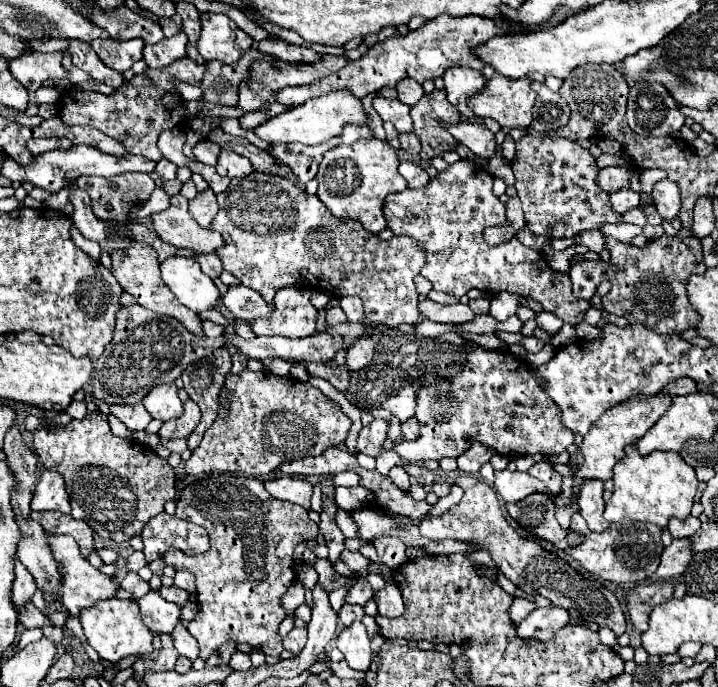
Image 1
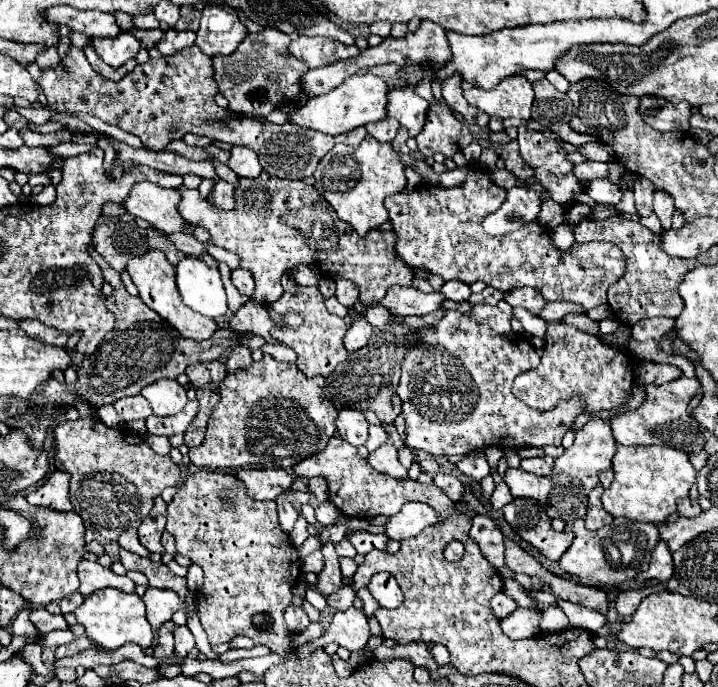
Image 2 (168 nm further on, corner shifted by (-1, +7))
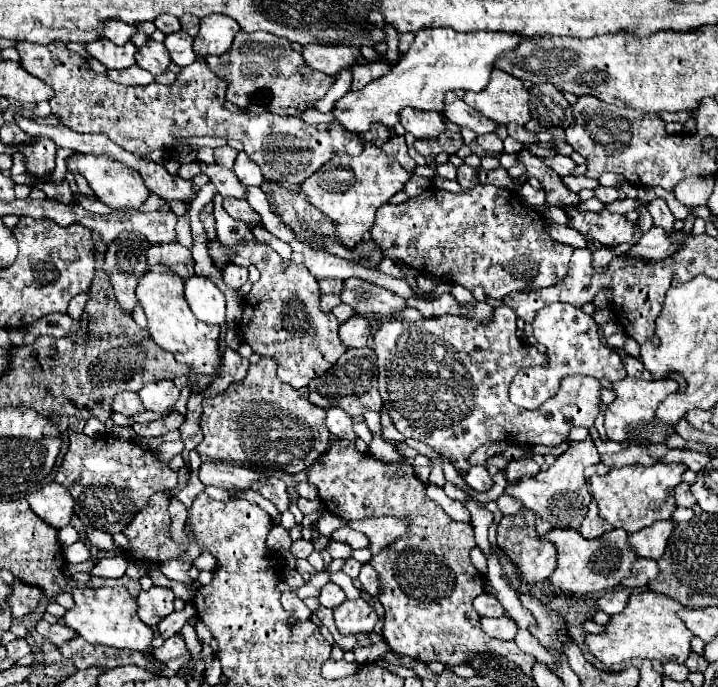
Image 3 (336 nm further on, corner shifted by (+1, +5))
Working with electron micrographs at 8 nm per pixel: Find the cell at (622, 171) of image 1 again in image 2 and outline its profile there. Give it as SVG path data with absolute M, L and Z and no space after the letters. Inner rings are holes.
M588 161L588 163L576 165L576 167L574 167L574 175L576 175L580 181L606 179L606 177L608 177L608 165L606 165L606 163L594 163L594 161Z

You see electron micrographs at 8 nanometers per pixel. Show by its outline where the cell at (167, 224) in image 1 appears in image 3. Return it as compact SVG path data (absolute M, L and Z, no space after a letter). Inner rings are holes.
M72 153L66 159L66 167L70 173L80 173L82 177L86 177L90 189L94 191L94 195L108 207L116 209L116 211L128 211L128 209L138 209L146 197L150 195L150 191L146 189L146 185L142 183L142 177L134 171L128 169L124 163L120 161L112 161L110 155L92 155L92 153Z

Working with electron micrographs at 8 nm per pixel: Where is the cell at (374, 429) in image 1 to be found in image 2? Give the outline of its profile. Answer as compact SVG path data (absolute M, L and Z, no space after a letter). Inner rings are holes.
M342 409L336 419L336 427L340 437L344 437L350 445L360 447L368 439L368 421L362 411L356 409Z

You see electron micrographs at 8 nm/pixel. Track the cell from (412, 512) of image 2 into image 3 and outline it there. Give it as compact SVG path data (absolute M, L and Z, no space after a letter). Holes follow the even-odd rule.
M394 517L356 519L356 521L348 521L348 525L356 531L364 533L370 539L368 549L372 555L382 551L386 545L390 545L394 539L398 539L398 535L402 535L402 531L406 531L406 523L402 523L400 519L394 519Z

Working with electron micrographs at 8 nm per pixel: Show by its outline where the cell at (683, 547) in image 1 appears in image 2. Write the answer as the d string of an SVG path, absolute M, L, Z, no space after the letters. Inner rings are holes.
M660 541L652 553L652 561L648 571L642 575L644 579L658 579L658 581L668 581L674 573L674 561L672 561L672 551L664 541Z

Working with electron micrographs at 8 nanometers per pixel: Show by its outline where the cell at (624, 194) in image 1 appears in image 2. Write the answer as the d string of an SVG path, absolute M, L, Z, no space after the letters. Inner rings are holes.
M594 179L594 181L590 181L586 193L588 193L594 201L598 201L598 203L608 203L608 205L616 205L616 203L620 203L622 197L624 197L624 191L622 191L616 183L612 183L612 181L608 181L608 179Z

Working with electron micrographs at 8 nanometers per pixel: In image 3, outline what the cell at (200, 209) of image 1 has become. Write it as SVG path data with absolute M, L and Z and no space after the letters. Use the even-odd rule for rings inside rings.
M224 199L224 211L234 219L242 219L244 223L262 223L262 217L246 201L240 199Z

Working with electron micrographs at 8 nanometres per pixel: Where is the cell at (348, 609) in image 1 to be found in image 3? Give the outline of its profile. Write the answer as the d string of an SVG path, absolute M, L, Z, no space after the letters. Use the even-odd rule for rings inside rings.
M326 583L324 587L322 587L322 591L320 591L320 597L318 597L318 601L320 601L320 605L322 607L336 607L338 603L342 603L346 599L346 595L344 595L344 591L336 585L336 583Z

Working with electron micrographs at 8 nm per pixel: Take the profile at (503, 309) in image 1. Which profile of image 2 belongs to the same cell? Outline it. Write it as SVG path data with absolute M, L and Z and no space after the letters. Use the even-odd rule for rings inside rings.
M502 299L498 305L490 307L490 305L474 305L472 307L472 313L470 315L462 315L458 311L446 311L444 319L432 327L432 329L424 329L422 331L422 343L418 343L416 347L410 349L410 353L406 355L404 359L404 365L402 365L402 377L400 377L400 385L398 385L398 395L402 399L402 413L406 417L406 447L414 449L414 451L424 451L424 453L430 453L434 457L438 455L464 455L466 451L470 449L476 449L476 447L490 447L490 445L496 445L496 447L506 447L506 449L520 449L520 447L544 447L544 445L560 445L564 433L570 429L574 417L578 413L582 413L582 405L572 399L568 403L560 403L556 409L552 411L538 411L538 409L532 409L528 405L524 405L522 401L518 401L518 397L512 393L512 381L516 379L516 375L528 371L528 369L534 369L534 365L538 365L540 357L536 353L536 349L530 345L530 341L524 337L524 335L516 335L510 327L510 319L512 319L512 307Z

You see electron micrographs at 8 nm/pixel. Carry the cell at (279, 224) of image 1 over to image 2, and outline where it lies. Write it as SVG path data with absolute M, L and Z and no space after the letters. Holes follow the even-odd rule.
M262 173L260 177L254 179L246 179L240 177L238 185L234 187L234 201L236 207L230 211L224 209L216 209L212 205L208 205L208 201L196 191L188 191L184 187L180 187L182 193L182 201L180 201L180 213L188 223L194 223L198 227L204 227L210 233L208 243L222 247L226 251L232 251L240 257L240 267L250 271L256 283L256 291L254 291L254 301L256 303L264 303L270 305L274 301L278 301L284 295L284 289L280 285L282 275L290 273L294 267L298 265L306 265L306 267L314 267L314 271L324 277L324 279L348 279L352 283L356 283L356 287L360 289L360 303L362 305L374 305L380 303L388 289L394 285L400 287L410 287L412 279L414 279L414 271L410 265L406 265L398 253L396 253L396 233L394 231L368 231L364 237L358 237L358 233L344 221L340 221L336 217L336 211L328 205L328 201L324 201L324 197L320 197L320 193L316 193L314 187L306 185L304 181L294 181L294 179L276 179L268 173Z

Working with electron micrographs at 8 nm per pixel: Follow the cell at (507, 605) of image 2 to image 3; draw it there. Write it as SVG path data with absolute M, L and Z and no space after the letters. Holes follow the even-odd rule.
M482 593L478 595L478 599L474 599L474 609L482 617L500 617L504 613L504 607L488 593Z

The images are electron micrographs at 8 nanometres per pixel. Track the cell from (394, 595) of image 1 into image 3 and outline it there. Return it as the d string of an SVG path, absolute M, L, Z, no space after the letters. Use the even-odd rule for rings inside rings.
M364 563L364 565L362 565L362 571L360 571L358 581L362 583L362 589L364 589L366 593L370 593L372 597L378 595L378 573L372 569L370 563Z

